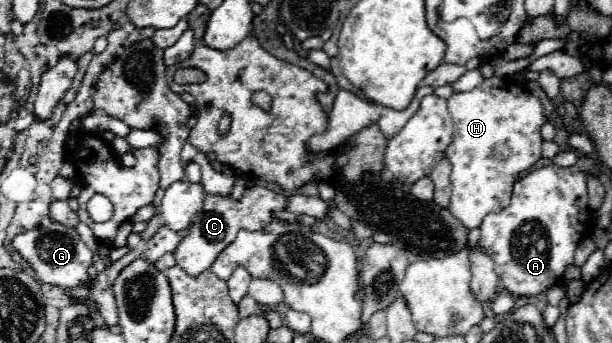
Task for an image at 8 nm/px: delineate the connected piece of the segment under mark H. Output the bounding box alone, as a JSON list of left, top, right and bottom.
[446,77,546,229]

